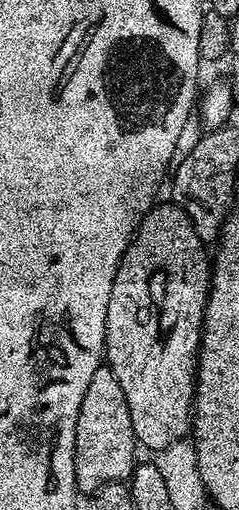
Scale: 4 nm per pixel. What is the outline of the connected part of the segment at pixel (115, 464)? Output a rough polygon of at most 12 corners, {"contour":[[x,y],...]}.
{"contour":[[101,365],[75,430],[75,486],[130,480],[137,440],[125,393]]}

